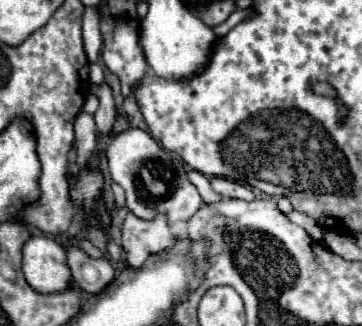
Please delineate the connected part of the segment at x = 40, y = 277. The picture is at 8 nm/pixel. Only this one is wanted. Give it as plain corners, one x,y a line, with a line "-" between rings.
34,235
24,243
24,247
22,247
22,271
24,271
24,277
30,283
30,287
34,287
36,291
42,291
42,293
58,293
58,291
68,289
74,283
70,269
66,265
64,247
60,243
56,243
54,239
44,237
44,235
38,235
38,237

